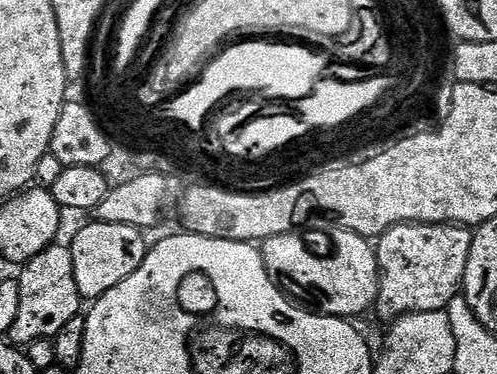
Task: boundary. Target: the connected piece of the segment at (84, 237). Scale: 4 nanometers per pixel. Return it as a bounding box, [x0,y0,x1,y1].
[71,220,147,299]

